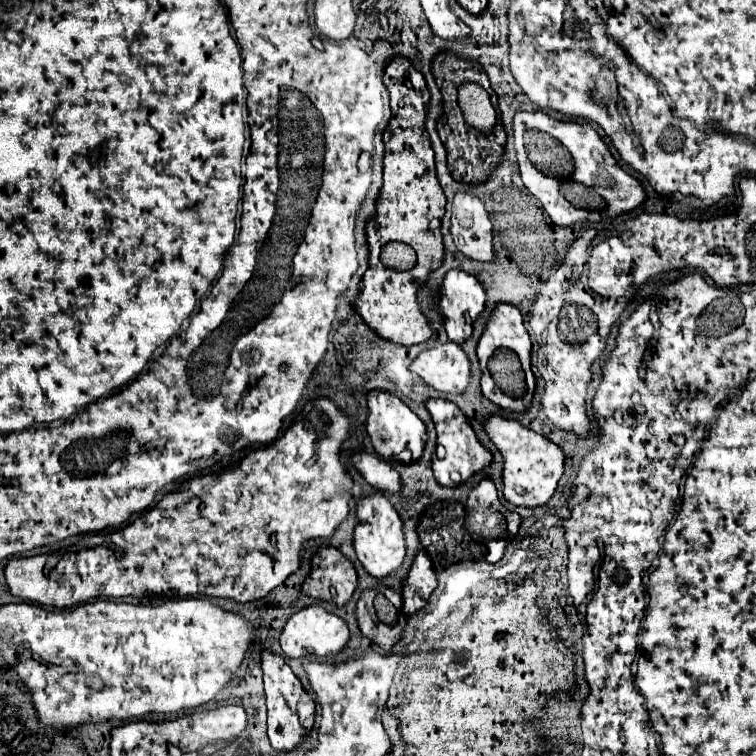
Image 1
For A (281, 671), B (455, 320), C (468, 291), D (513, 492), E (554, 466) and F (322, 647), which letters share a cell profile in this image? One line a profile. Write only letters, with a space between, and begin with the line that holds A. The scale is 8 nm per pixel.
A
B C
D E
F

